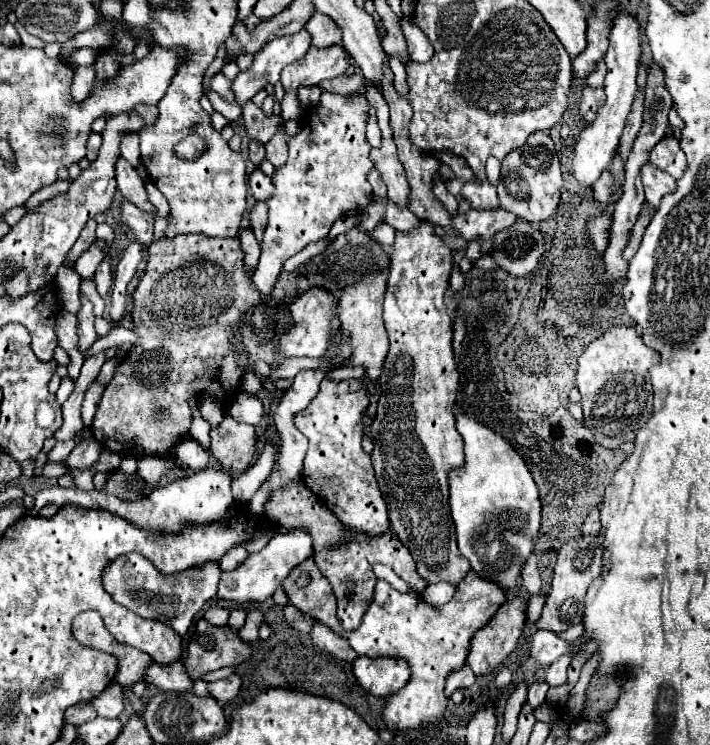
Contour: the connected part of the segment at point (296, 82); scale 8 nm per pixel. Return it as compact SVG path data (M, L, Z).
M332 45L330 49L314 49L306 51L302 61L294 65L286 65L280 73L280 83L286 89L286 97L280 103L282 119L296 119L298 113L298 99L294 99L296 89L300 85L318 85L324 79L332 79L336 75L344 75L348 71L348 51L342 45Z

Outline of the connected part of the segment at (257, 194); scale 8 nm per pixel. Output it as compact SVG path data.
M254 169L252 175L248 177L248 185L254 191L254 199L256 201L266 201L270 197L270 193L274 191L274 183L270 177L266 177L260 169Z

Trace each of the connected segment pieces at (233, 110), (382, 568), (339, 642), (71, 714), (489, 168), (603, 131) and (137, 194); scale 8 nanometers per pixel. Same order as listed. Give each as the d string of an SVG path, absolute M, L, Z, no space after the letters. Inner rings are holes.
M212 89L205 90L215 111L221 113L229 122L234 122L242 115L242 109L236 103L228 103L221 99L219 94Z
M378 563L374 566L374 573L377 578L388 581L388 583L399 592L416 594L416 591L402 580L390 567Z
M314 623L314 629L312 629L310 637L312 637L314 645L318 645L320 649L324 649L324 651L340 657L340 659L346 659L346 661L350 661L350 663L352 663L352 659L358 655L342 635L334 633L332 629L328 629L328 627L322 625L322 623Z
M78 703L78 705L70 707L70 709L66 711L66 715L64 715L64 717L66 717L66 723L82 725L82 723L86 723L86 721L94 719L94 717L96 717L96 711L94 711L92 703Z
M489 157L486 163L486 174L488 180L497 186L500 182L501 162L494 157Z
M618 11L614 19L614 27L610 33L610 47L608 53L604 55L608 73L604 79L604 93L606 93L606 103L598 109L596 119L578 135L574 143L574 159L572 159L572 175L578 181L580 187L592 187L596 179L602 175L604 169L608 169L614 151L618 147L626 115L630 113L630 105L636 93L636 73L638 73L638 61L642 57L640 49L640 31L638 31L638 21L626 11ZM590 157L596 157L596 169L590 169Z
M118 157L118 161L116 161L116 183L118 183L120 193L122 193L128 201L132 201L134 205L138 205L140 209L146 209L146 213L150 213L150 215L156 213L154 205L152 205L152 203L148 201L148 197L146 197L146 189L144 189L142 177L140 177L138 171L136 171L130 163L126 163L126 159L122 159L122 157Z

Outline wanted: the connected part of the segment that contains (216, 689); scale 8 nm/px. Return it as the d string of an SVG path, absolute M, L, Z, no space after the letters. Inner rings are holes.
M230 675L226 679L208 683L208 695L214 697L218 703L226 703L226 701L236 697L236 693L240 691L240 685L242 685L240 677L238 675Z

